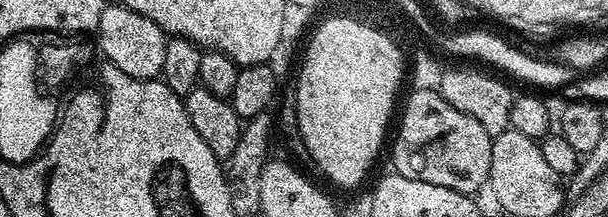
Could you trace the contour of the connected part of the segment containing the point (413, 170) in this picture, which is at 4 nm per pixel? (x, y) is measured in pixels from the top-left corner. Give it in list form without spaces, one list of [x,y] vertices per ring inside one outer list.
[[[439,92],[417,94],[408,110],[399,114],[399,120],[401,127],[393,142],[392,169],[396,173],[470,196],[488,183],[493,138],[482,124],[453,108]]]

